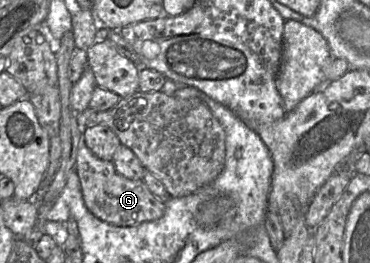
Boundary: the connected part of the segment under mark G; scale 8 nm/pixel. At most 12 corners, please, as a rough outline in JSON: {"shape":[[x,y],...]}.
{"shape":[[82,143],[76,157],[87,209],[119,227],[161,218],[142,180]]}

